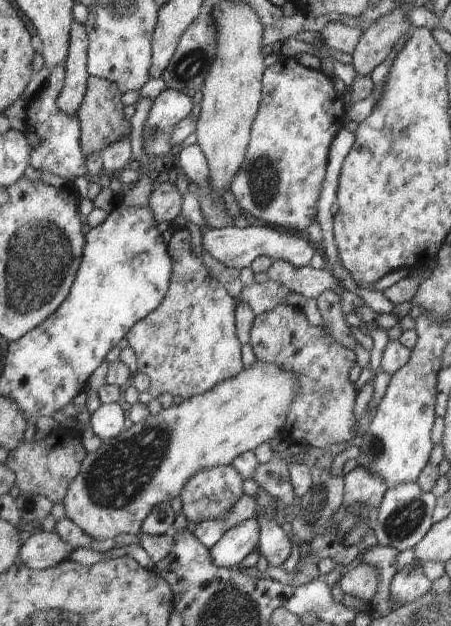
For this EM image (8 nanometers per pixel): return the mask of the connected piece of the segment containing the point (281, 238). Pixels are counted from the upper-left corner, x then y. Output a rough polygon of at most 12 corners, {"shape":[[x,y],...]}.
{"shape":[[254,221],[202,233],[204,251],[238,270],[259,256],[308,266],[306,235]]}

